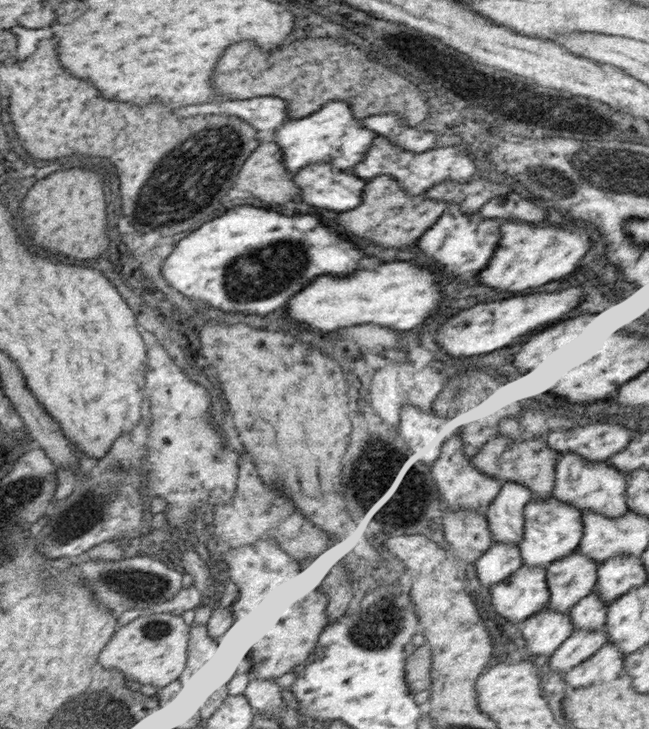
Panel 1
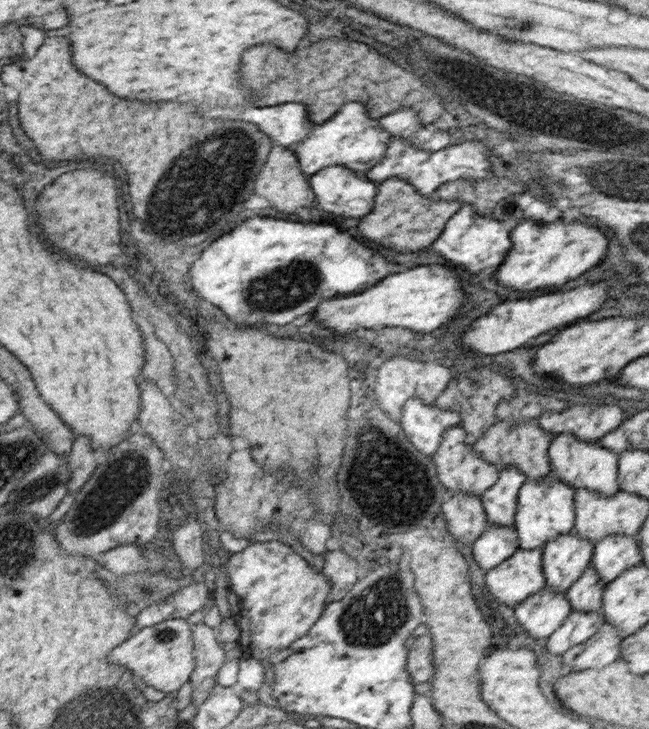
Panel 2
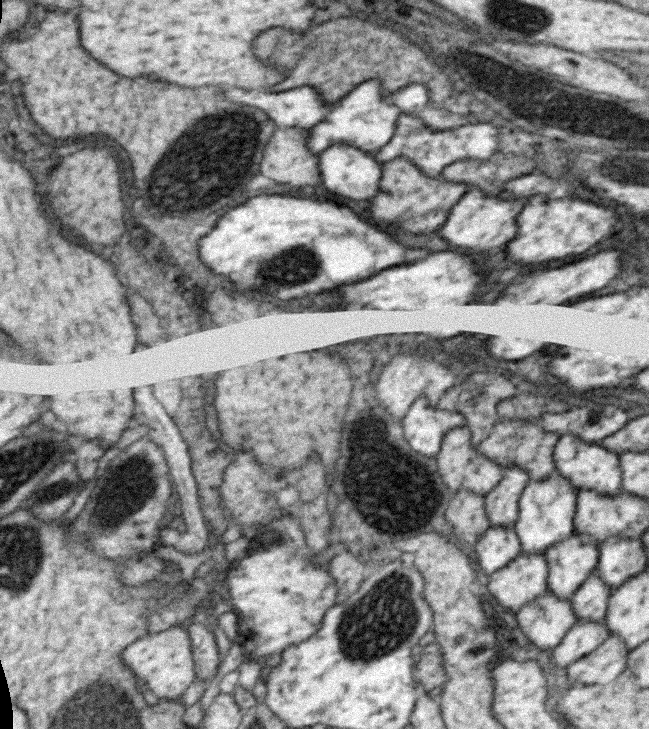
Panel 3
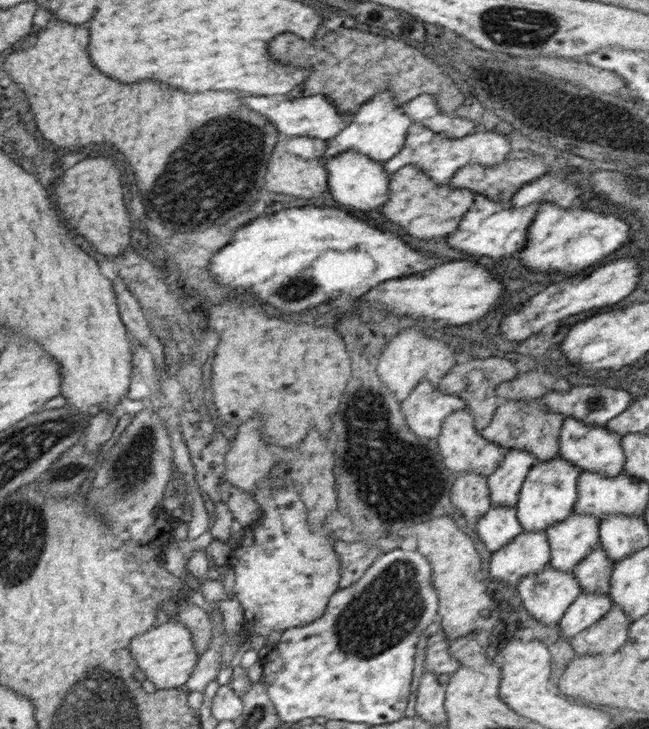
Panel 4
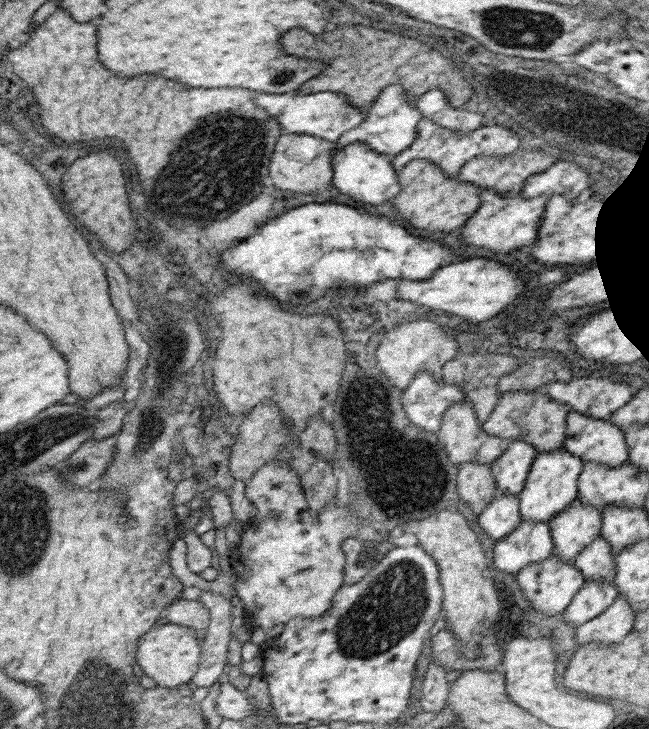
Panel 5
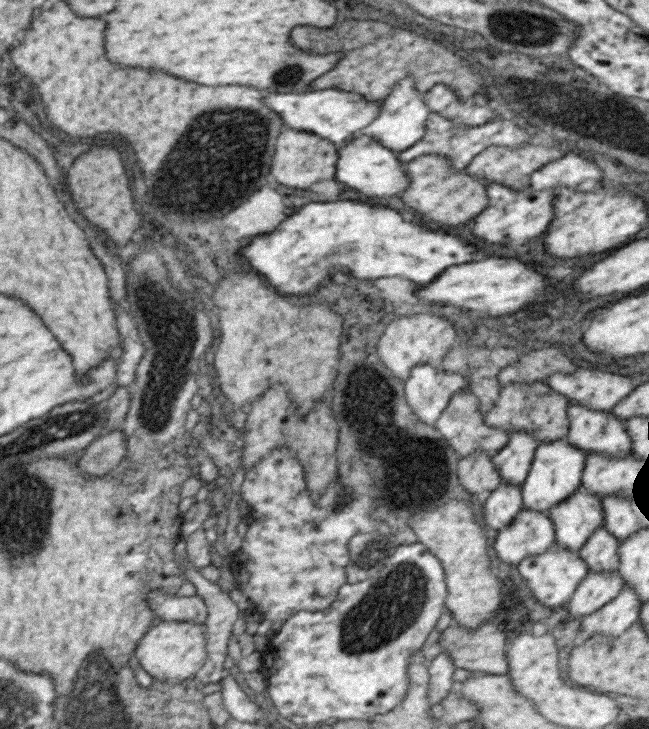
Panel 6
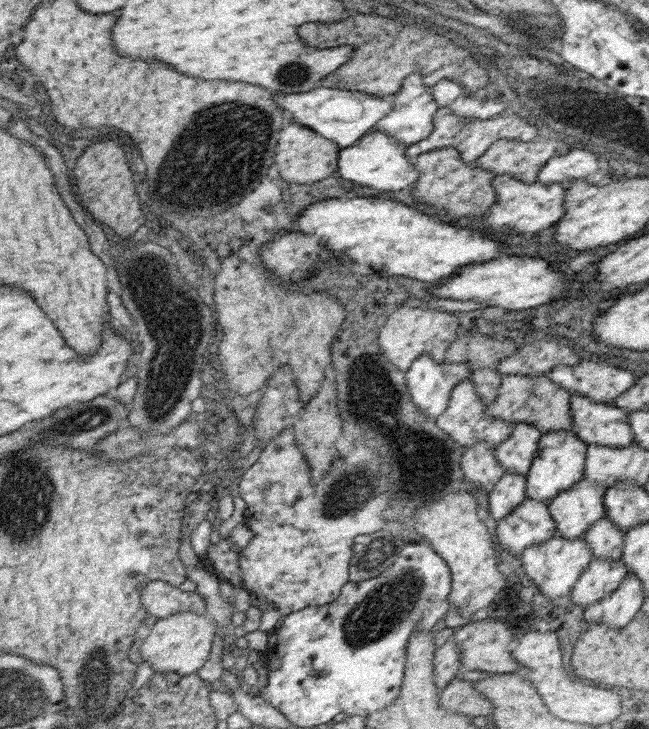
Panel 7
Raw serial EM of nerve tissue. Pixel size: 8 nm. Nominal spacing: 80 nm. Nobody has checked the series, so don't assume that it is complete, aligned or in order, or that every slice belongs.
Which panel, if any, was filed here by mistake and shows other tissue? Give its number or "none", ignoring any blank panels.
none

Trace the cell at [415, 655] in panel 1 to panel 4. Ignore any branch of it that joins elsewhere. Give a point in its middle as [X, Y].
[437, 659]

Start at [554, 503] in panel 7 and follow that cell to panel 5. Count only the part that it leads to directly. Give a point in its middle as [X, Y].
[574, 531]

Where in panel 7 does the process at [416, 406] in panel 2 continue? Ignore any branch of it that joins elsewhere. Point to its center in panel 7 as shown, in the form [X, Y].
[430, 384]

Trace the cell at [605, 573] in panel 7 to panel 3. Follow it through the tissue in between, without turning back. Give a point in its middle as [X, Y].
[586, 636]

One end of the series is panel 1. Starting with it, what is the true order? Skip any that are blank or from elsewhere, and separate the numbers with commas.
1, 2, 3, 4, 5, 6, 7

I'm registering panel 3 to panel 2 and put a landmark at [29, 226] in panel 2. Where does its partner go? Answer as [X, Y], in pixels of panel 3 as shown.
[29, 214]

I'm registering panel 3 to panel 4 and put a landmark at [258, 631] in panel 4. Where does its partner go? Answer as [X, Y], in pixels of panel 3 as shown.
[258, 642]

